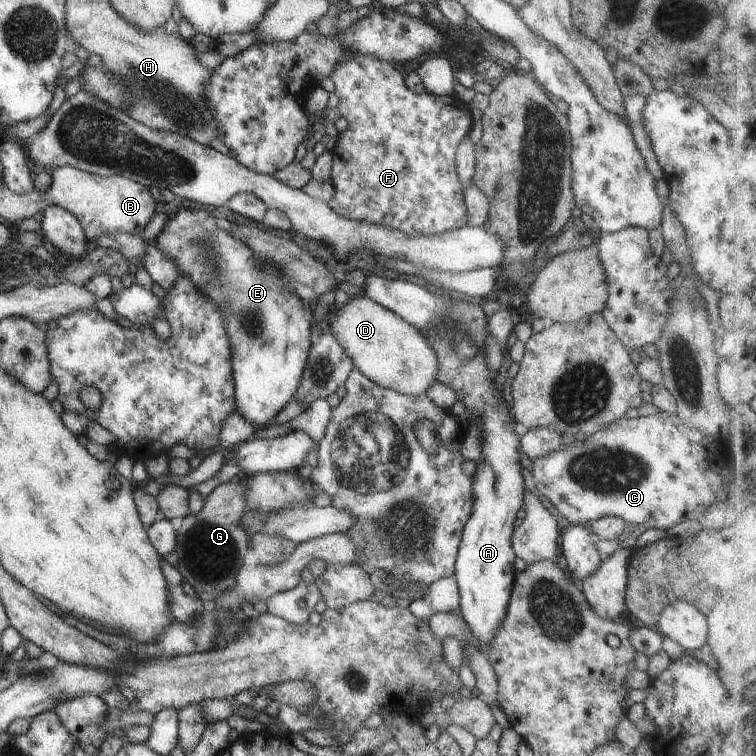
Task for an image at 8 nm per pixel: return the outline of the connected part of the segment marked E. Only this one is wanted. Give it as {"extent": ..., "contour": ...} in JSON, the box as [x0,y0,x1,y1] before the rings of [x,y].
{"extent":[152,209,311,432],"contour":[[[179,209],[174,216],[171,216],[171,218],[165,221],[163,229],[152,241],[169,260],[175,262],[178,272],[183,272],[183,274],[199,288],[201,294],[205,294],[211,302],[215,302],[215,306],[219,308],[219,312],[221,312],[221,316],[223,316],[223,326],[225,326],[225,332],[227,332],[227,338],[229,338],[229,348],[231,348],[231,369],[233,370],[234,400],[237,414],[239,414],[245,422],[249,422],[251,426],[255,426],[255,432],[271,425],[273,416],[291,401],[291,396],[295,395],[295,390],[297,390],[299,380],[301,380],[301,374],[303,374],[303,368],[305,368],[305,362],[307,362],[307,354],[309,354],[311,345],[311,326],[307,323],[307,320],[305,320],[303,301],[294,293],[291,286],[287,284],[287,280],[285,280],[283,276],[279,276],[279,272],[277,272],[275,268],[271,268],[267,263],[263,264],[263,262],[259,262],[259,259],[263,259],[264,257],[258,255],[258,253],[252,249],[251,244],[243,244],[243,242],[239,242],[237,238],[229,236],[225,230],[217,228],[213,216],[209,216],[205,210]]]}

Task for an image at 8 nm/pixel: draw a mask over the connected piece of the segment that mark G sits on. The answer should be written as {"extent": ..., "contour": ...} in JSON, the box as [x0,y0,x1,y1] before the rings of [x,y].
{"extent":[175,479,249,601],"contour":[[[241,479],[215,486],[203,499],[197,514],[187,514],[177,528],[175,538],[175,569],[191,584],[192,590],[202,601],[213,600],[235,584],[235,574],[243,565],[249,534],[241,530],[237,520],[244,512],[245,488]]]}

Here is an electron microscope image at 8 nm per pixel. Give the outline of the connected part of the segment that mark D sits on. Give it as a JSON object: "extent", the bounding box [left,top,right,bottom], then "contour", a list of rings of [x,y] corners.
{"extent":[323,293,439,395],"contour":[[[362,293],[353,300],[349,299],[342,308],[333,308],[323,330],[335,336],[339,346],[352,359],[353,367],[381,388],[405,395],[419,395],[435,382],[439,362],[425,336]]]}

